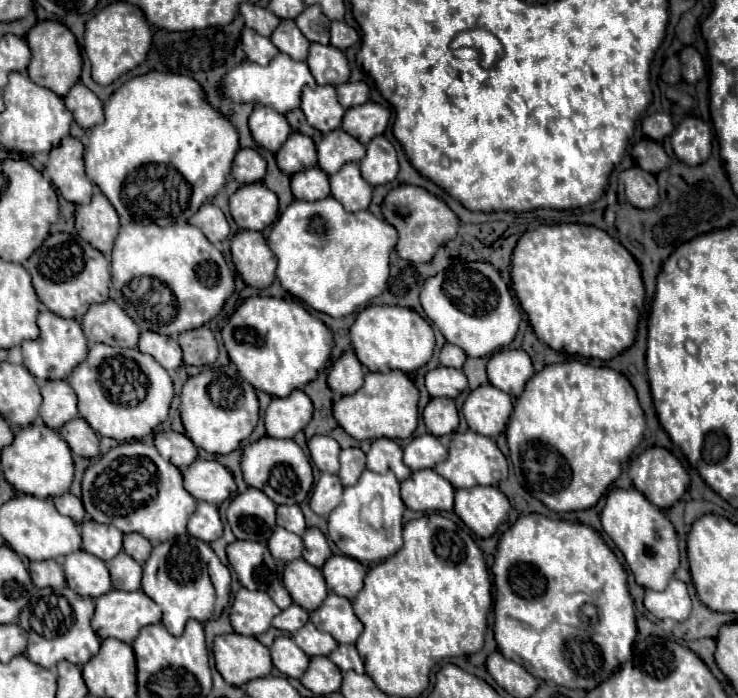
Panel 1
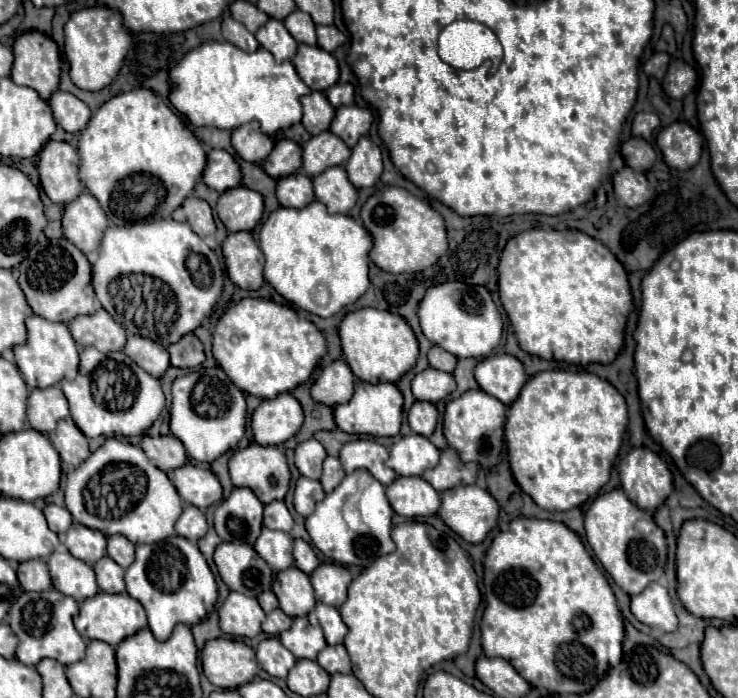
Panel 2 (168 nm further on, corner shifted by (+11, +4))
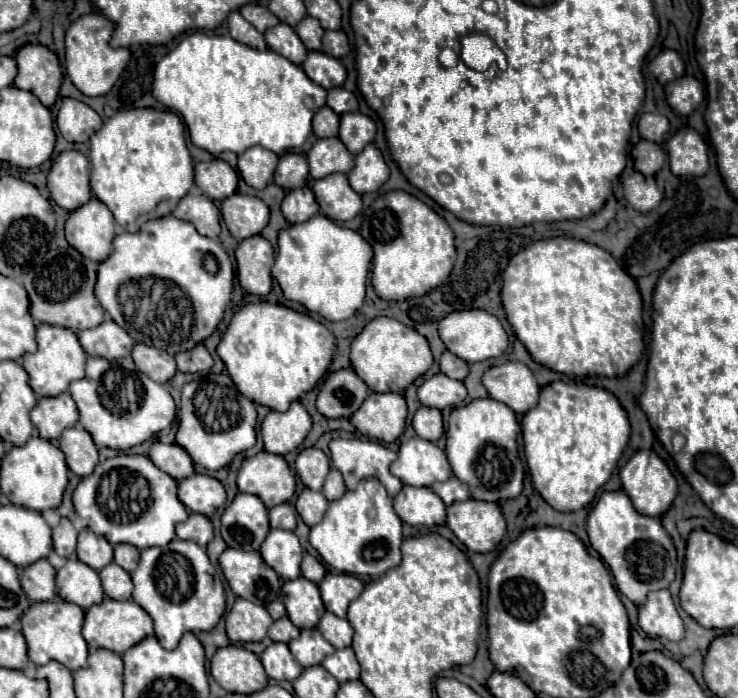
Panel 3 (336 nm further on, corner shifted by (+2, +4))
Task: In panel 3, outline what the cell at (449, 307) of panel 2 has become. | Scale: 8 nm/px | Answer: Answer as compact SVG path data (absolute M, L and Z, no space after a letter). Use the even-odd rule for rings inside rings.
M471 308L471 310L455 310L455 312L447 314L439 322L439 334L441 334L441 340L445 342L447 350L469 364L497 358L507 348L507 332L503 330L501 322L495 316L487 314L485 310Z

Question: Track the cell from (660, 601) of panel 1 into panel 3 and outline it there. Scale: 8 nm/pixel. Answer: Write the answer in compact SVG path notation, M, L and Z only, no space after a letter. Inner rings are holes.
M669 590L649 594L647 602L639 608L639 626L651 638L667 638L677 642L685 636L683 620L677 614Z

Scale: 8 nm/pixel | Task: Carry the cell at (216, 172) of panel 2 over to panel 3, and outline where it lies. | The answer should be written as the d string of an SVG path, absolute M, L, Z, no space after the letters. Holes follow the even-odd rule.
M223 160L195 164L195 184L211 200L223 200L237 190L237 172Z

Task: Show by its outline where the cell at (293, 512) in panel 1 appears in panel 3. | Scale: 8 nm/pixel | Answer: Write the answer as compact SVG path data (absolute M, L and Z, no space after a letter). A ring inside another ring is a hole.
M279 504L269 510L269 524L271 528L279 530L295 530L297 524L297 512L291 504Z

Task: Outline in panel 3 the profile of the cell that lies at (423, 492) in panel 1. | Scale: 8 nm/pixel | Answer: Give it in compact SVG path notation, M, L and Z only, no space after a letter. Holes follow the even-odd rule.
M403 486L393 498L395 514L413 528L431 528L445 524L445 504L431 488Z

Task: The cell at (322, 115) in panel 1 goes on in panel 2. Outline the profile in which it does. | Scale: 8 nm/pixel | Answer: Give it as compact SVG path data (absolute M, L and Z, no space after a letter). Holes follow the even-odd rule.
M312 92L300 98L300 102L304 110L302 124L310 134L320 134L330 128L330 122L334 118L334 108L330 106L330 102L324 98L322 92Z

